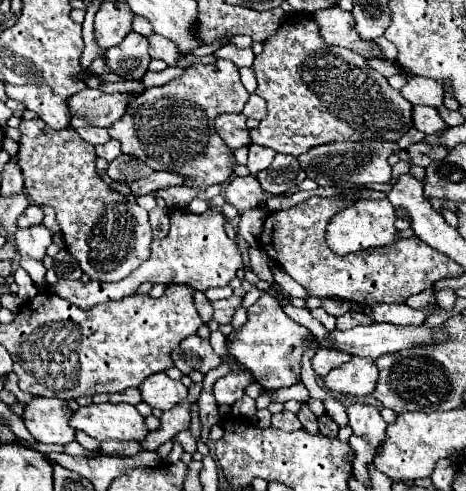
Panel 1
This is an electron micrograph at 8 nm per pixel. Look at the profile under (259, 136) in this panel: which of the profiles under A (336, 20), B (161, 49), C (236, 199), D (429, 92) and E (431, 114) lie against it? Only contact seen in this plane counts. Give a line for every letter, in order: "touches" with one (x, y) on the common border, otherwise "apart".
A: touches (333, 44)
B: apart
C: apart
D: touches (405, 98)
E: touches (412, 116)

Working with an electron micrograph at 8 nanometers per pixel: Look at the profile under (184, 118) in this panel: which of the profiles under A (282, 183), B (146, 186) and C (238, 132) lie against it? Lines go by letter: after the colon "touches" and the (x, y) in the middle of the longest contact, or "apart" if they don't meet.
A: apart
B: touches (171, 172)
C: touches (217, 130)

